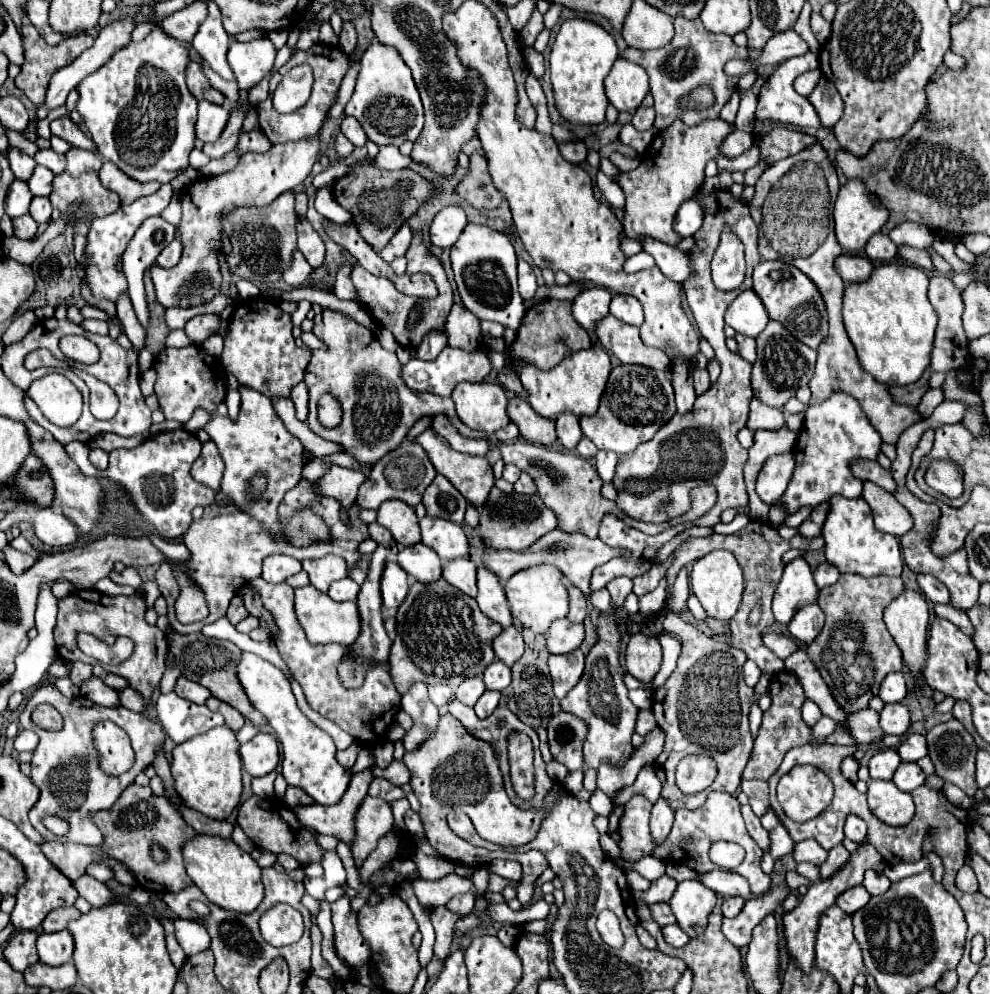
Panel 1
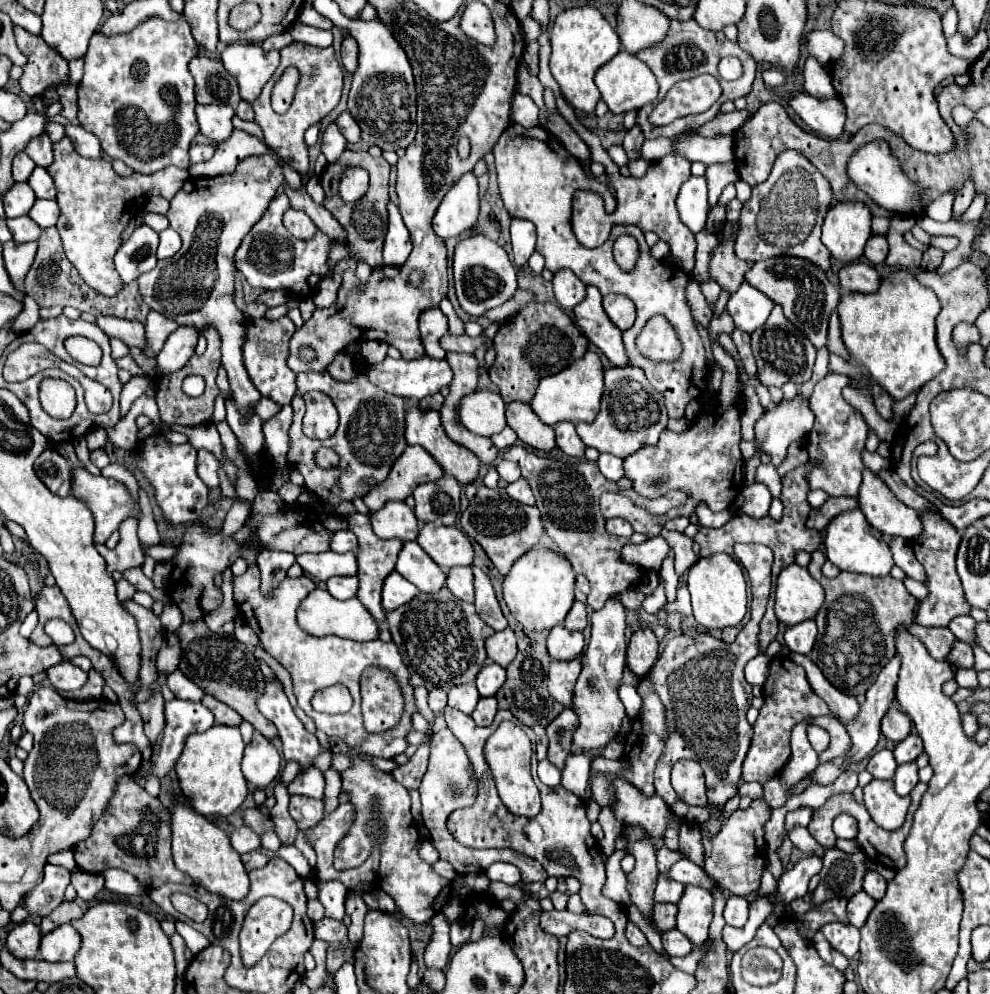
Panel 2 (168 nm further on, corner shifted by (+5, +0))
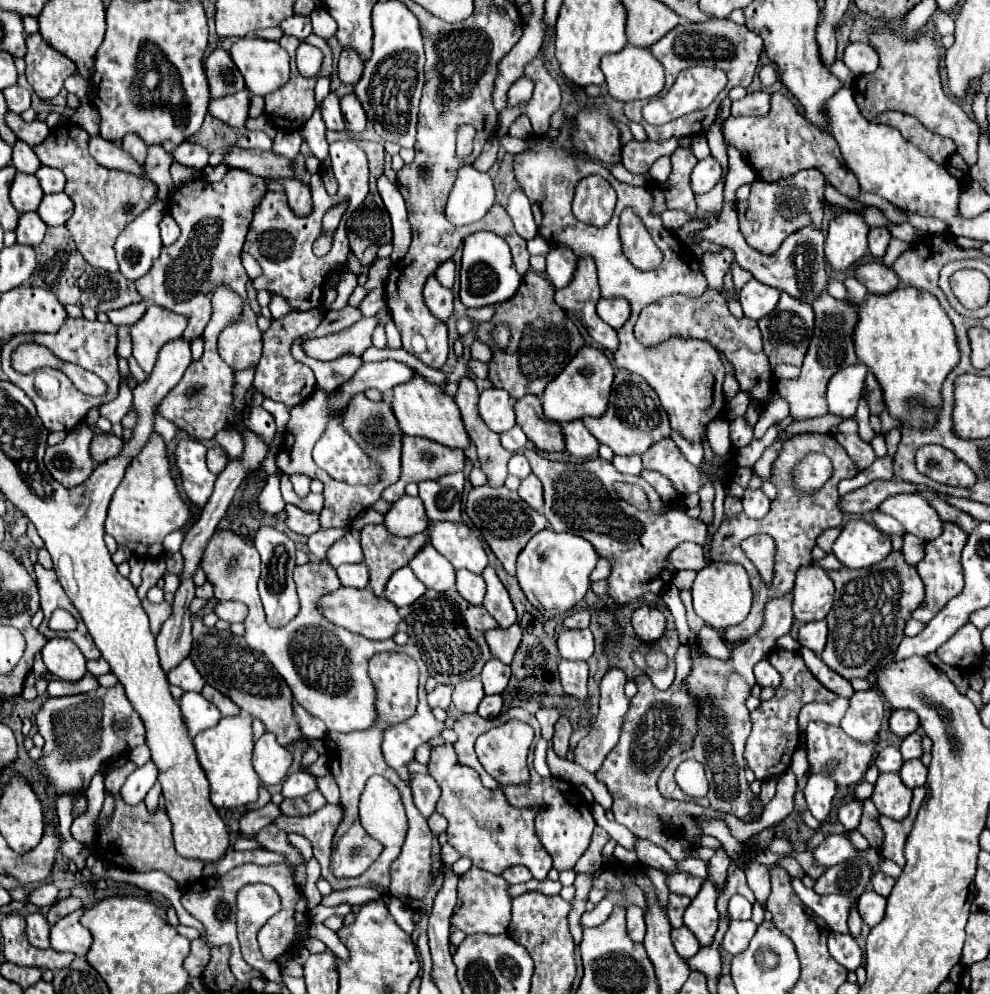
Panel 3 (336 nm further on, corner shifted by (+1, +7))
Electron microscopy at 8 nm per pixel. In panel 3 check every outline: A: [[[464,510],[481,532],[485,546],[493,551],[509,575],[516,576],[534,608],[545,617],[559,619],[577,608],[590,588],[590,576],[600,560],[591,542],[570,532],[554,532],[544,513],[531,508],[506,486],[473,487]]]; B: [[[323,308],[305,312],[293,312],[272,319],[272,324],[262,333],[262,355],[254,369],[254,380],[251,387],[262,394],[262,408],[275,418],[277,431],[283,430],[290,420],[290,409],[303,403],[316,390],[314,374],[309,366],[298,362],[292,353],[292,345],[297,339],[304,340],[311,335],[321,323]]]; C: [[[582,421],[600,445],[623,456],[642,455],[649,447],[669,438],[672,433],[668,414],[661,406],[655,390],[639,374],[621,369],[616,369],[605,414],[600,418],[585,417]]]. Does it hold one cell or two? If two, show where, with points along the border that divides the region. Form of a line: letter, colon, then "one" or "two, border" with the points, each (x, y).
A: two, border (548, 527), (546, 526), (541, 529), (522, 548), (515, 562), (516, 575)
B: two, border (264, 398), (270, 397), (290, 408)
C: one

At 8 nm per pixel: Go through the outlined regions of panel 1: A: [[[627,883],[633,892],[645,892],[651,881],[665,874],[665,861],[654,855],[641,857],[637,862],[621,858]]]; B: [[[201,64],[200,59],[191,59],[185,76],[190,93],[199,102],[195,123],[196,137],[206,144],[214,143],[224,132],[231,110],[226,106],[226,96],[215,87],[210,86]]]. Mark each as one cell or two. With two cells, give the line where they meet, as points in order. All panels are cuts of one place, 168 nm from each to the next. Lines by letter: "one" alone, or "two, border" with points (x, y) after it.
A: two, border (625, 872), (634, 870), (650, 881)
B: two, border (199, 102), (205, 99), (225, 105)

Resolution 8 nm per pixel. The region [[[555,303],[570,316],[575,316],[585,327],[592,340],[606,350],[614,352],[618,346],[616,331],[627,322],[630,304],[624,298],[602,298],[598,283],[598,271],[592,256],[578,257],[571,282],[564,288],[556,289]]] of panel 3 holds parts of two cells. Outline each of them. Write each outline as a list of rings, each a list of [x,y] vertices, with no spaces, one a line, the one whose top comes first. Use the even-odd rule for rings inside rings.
[[[592,256],[578,257],[575,272],[571,282],[564,288],[556,289],[554,294],[555,303],[570,316],[575,316],[579,322],[585,327],[592,340],[601,344],[606,350],[614,352],[618,346],[616,330],[611,328],[609,324],[603,323],[597,315],[596,306],[601,299],[600,286],[598,283],[598,271]]]
[[[602,298],[596,306],[597,315],[603,323],[616,331],[627,322],[630,316],[630,304],[624,298]]]

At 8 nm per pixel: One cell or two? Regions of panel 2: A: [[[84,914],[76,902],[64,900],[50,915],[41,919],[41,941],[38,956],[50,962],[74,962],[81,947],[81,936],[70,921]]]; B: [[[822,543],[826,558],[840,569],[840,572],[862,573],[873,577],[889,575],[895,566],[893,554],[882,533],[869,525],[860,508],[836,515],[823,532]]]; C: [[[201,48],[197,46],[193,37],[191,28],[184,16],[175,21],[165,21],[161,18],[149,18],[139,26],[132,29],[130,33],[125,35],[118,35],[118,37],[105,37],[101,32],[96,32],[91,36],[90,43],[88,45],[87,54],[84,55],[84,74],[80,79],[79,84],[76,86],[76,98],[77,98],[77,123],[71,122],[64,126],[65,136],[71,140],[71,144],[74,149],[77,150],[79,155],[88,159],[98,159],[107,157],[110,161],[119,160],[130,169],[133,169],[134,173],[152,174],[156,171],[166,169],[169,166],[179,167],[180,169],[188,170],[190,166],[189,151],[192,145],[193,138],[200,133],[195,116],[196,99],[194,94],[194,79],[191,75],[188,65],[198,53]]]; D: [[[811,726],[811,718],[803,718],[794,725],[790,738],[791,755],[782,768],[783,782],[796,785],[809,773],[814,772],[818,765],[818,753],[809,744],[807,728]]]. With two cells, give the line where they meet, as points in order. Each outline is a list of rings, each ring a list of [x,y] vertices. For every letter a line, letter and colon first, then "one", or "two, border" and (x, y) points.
A: two, border (69, 923), (61, 924), (42, 935)
B: one
C: two, border (77, 123), (96, 137), (103, 156)
D: one

